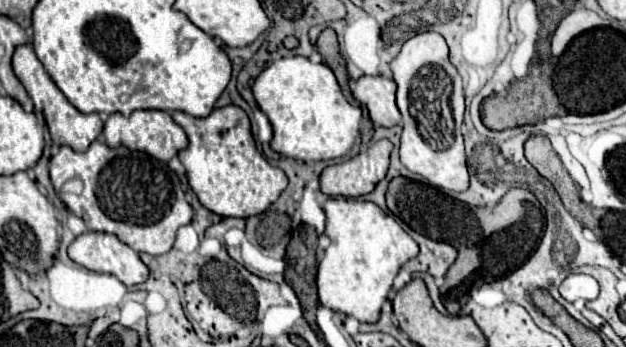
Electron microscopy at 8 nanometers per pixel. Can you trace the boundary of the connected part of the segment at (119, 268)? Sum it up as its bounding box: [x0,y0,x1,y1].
[68,232,150,286]

